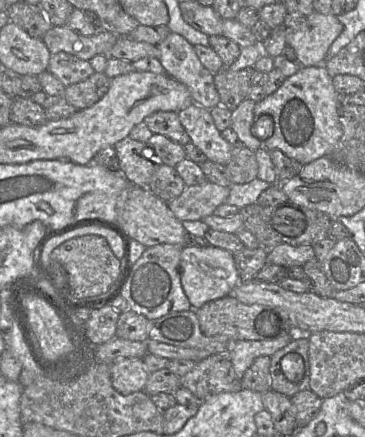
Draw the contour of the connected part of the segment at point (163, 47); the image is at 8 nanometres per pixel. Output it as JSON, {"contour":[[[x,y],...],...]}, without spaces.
{"contour":[[[170,32],[158,49],[165,73],[188,88],[193,103],[209,110],[220,104],[214,74],[204,67],[194,46],[183,36]]]}

